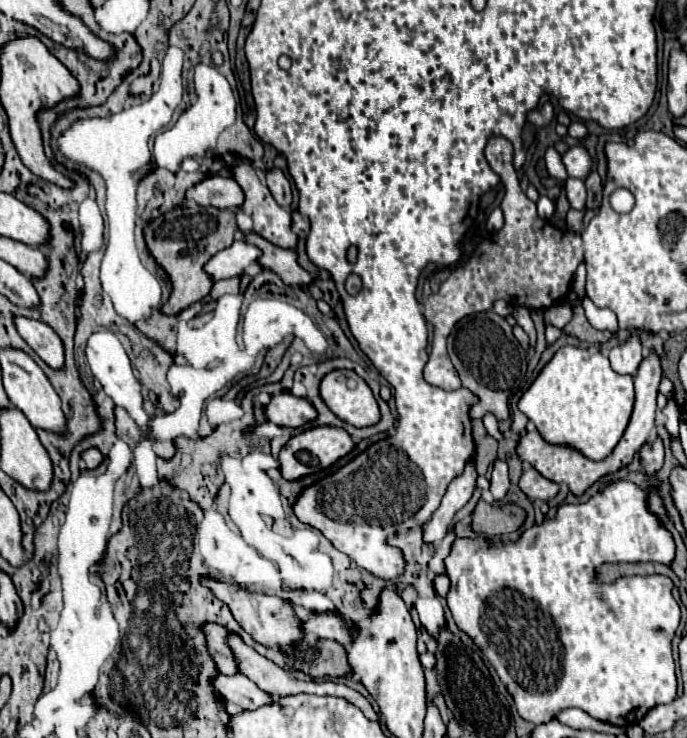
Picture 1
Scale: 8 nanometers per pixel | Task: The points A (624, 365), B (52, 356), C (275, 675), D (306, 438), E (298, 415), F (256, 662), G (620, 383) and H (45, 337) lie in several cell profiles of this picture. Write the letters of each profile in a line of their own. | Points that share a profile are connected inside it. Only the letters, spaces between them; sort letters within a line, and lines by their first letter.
A
B H
C F
D
E
G

